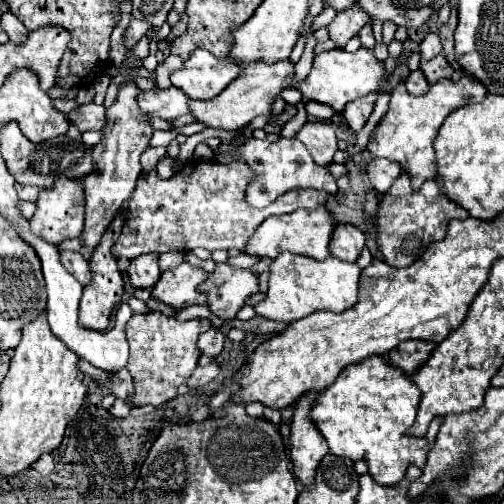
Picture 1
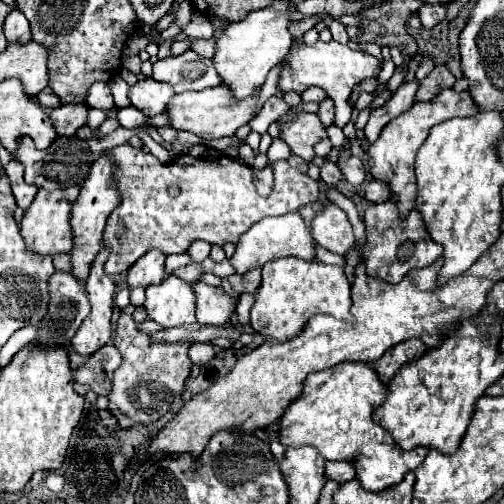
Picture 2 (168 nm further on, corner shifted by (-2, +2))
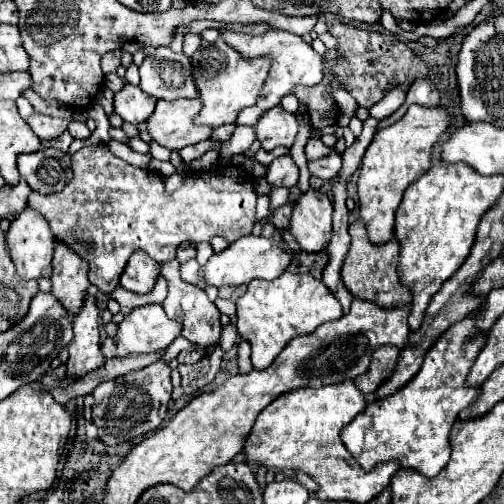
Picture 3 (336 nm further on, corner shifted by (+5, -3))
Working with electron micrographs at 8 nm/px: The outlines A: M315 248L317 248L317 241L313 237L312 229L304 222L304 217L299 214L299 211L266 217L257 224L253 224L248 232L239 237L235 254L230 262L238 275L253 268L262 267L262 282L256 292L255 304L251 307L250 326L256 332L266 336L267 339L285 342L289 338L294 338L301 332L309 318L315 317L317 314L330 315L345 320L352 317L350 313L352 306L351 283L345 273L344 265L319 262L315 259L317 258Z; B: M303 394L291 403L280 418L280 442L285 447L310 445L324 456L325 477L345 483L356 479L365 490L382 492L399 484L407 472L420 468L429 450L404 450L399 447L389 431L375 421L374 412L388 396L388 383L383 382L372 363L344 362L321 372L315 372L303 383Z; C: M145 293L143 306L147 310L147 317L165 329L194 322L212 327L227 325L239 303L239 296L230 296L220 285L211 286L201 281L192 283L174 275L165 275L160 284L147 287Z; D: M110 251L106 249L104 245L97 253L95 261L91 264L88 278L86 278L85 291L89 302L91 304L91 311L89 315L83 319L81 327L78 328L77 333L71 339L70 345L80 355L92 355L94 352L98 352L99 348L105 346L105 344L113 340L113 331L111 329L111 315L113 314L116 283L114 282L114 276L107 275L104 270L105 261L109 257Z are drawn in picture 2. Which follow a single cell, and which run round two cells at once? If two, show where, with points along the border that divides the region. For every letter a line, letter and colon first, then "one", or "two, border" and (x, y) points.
A: two, border (315, 259), (304, 260), (295, 256), (279, 257), (270, 259), (262, 267)
B: two, border (326, 461), (328, 459), (348, 461), (354, 467), (356, 478)
C: two, border (194, 283), (192, 288), (195, 296), (196, 321)
D: one

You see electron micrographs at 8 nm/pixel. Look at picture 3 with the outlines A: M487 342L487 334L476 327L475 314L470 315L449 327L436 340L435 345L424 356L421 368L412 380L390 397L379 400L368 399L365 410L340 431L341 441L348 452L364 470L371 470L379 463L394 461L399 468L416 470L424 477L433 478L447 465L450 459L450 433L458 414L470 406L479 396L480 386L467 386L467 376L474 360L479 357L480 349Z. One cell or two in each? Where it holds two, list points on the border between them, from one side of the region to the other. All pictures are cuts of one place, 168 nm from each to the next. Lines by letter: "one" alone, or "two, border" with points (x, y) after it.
A: one

